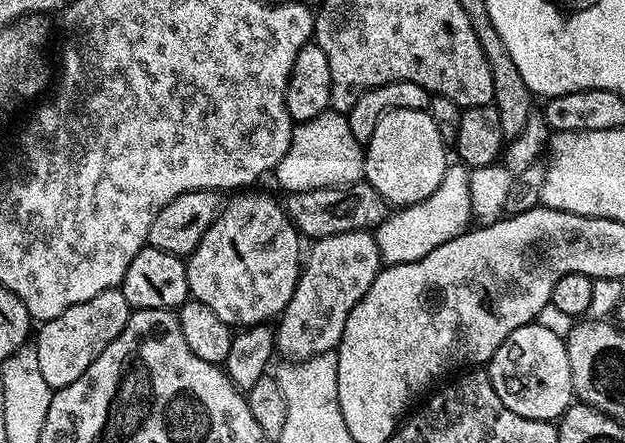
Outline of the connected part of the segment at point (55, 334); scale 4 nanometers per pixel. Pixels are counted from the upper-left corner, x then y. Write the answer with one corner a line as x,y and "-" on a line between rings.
120,289
104,291
99,297
91,297
91,301
83,301
79,305
71,305
59,313
59,317
46,319
35,331
35,346
39,357
39,369
47,380
47,385
54,389
71,385
83,373
87,373
87,365
123,333
131,314
127,297
123,297

